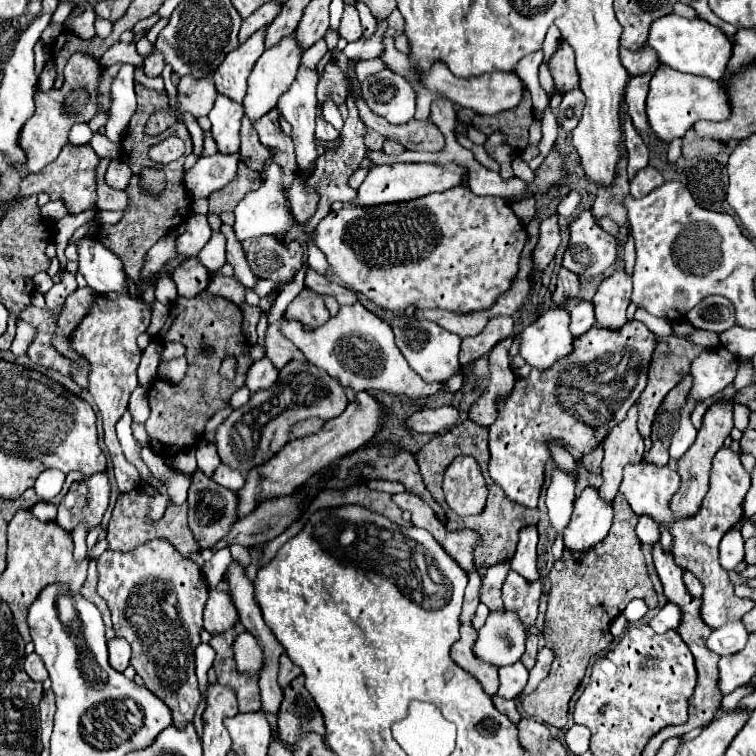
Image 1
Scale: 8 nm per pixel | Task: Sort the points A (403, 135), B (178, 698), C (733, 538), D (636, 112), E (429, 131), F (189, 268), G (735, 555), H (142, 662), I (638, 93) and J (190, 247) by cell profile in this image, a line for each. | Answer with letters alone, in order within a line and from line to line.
A E
B H
C G
D I
F
J

